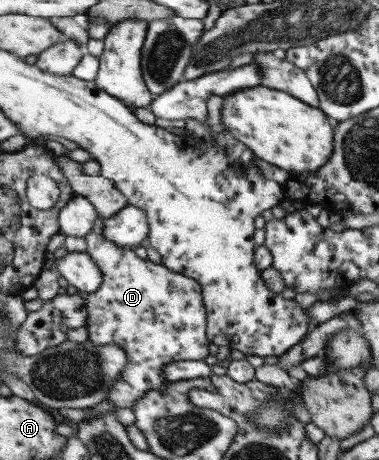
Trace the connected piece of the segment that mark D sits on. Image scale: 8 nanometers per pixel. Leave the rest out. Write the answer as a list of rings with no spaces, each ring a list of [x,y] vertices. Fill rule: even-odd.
[[[98,216],[94,230],[86,236],[88,254],[98,263],[104,274],[104,282],[96,292],[85,295],[88,310],[87,330],[89,337],[98,345],[116,343],[128,351],[128,366],[122,376],[116,378],[108,400],[120,408],[134,408],[136,401],[150,390],[166,389],[168,380],[164,378],[164,367],[183,360],[203,361],[210,356],[210,339],[207,338],[208,311],[204,304],[204,293],[200,282],[169,270],[164,264],[152,262],[138,256],[135,249],[116,246],[104,238],[106,219]]]

